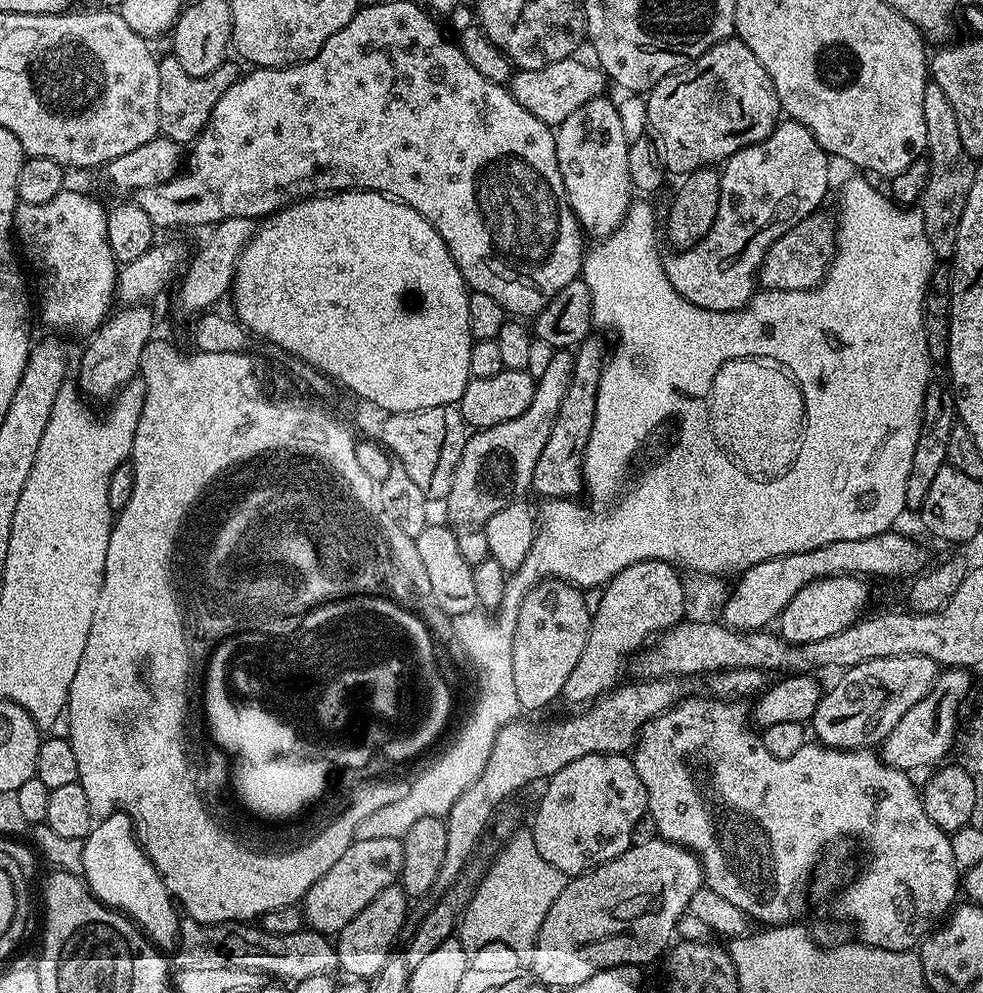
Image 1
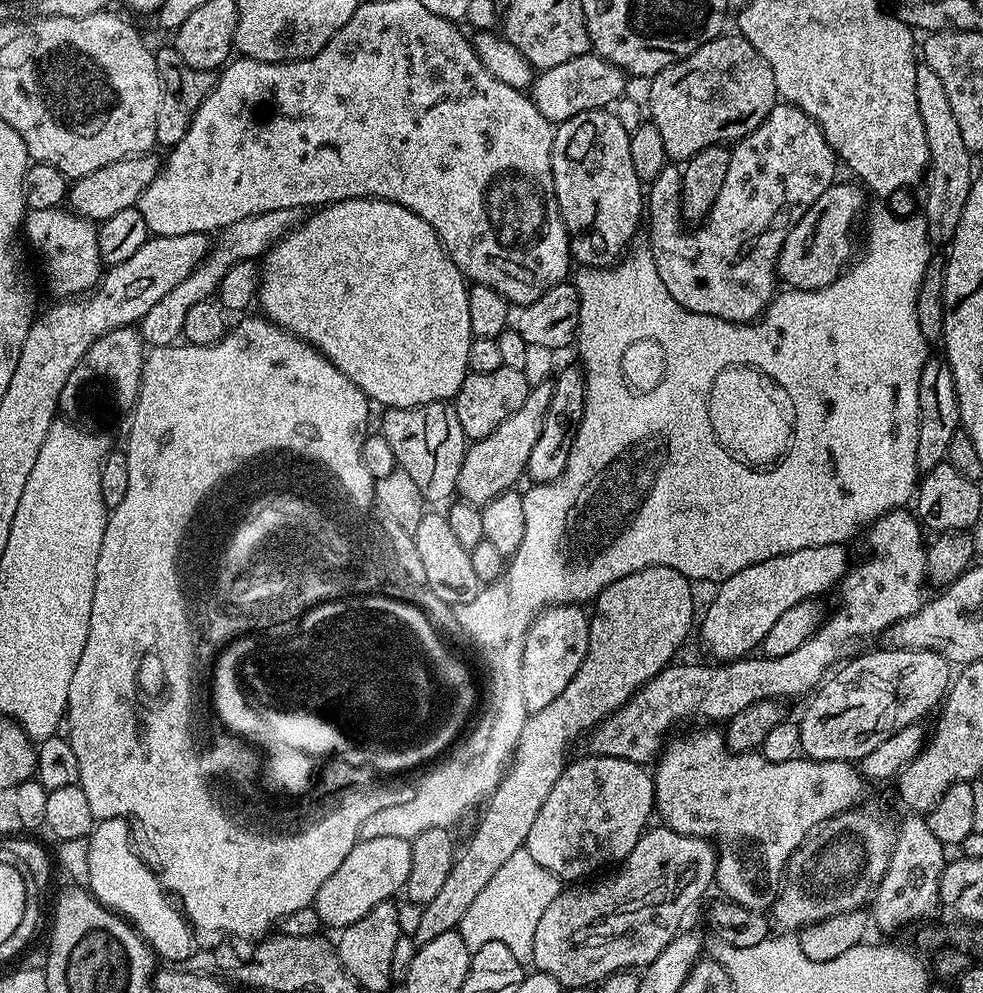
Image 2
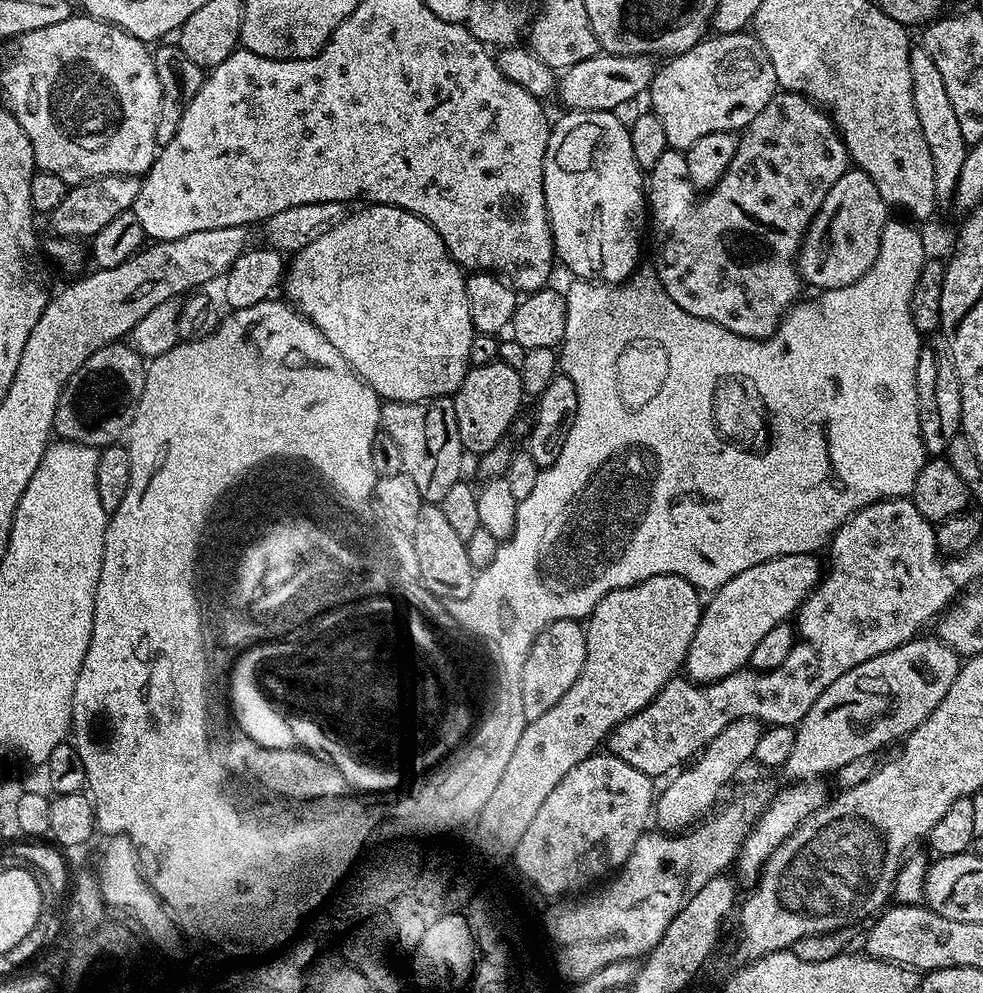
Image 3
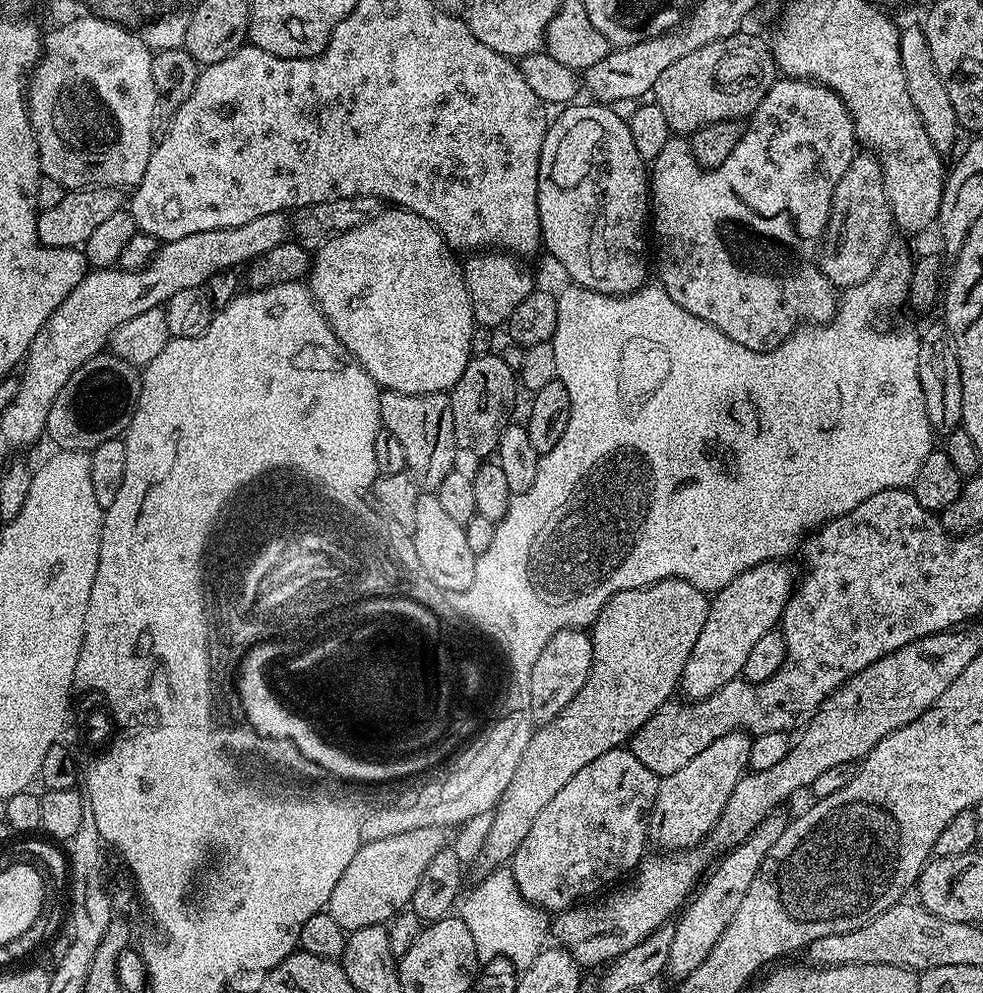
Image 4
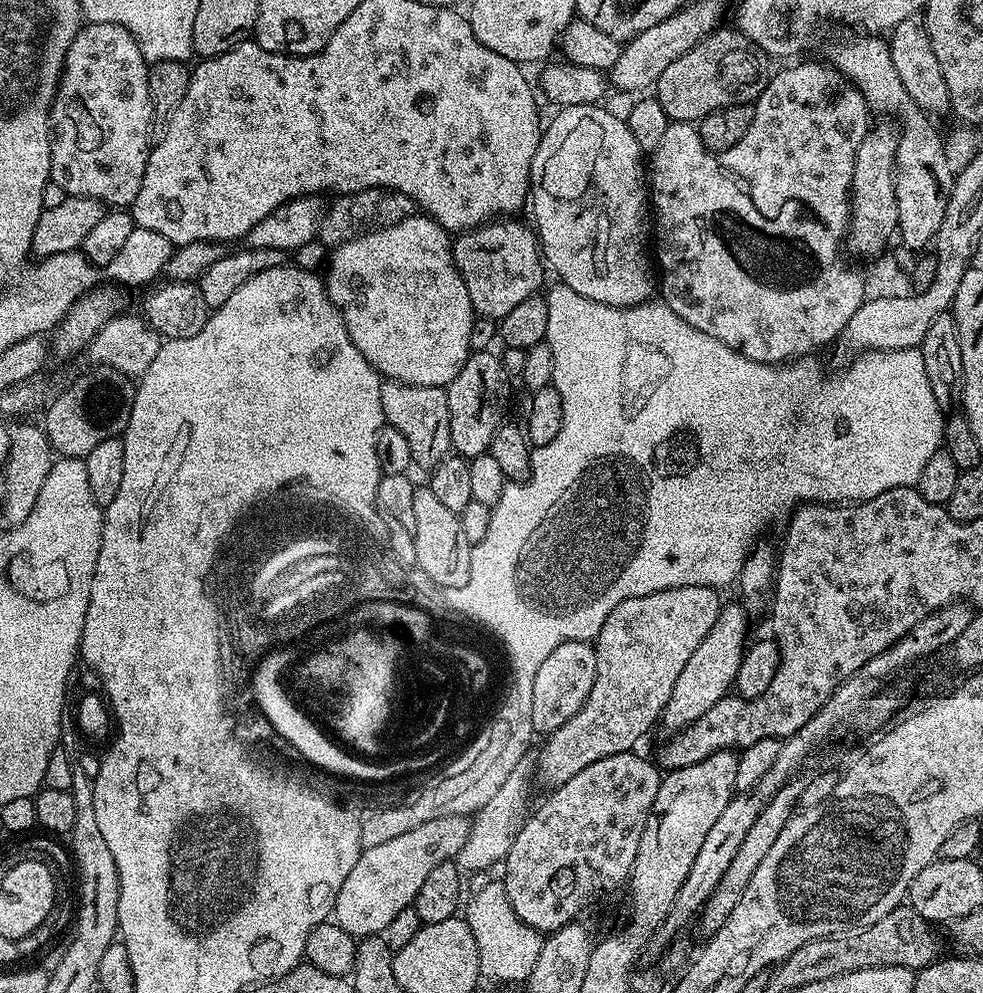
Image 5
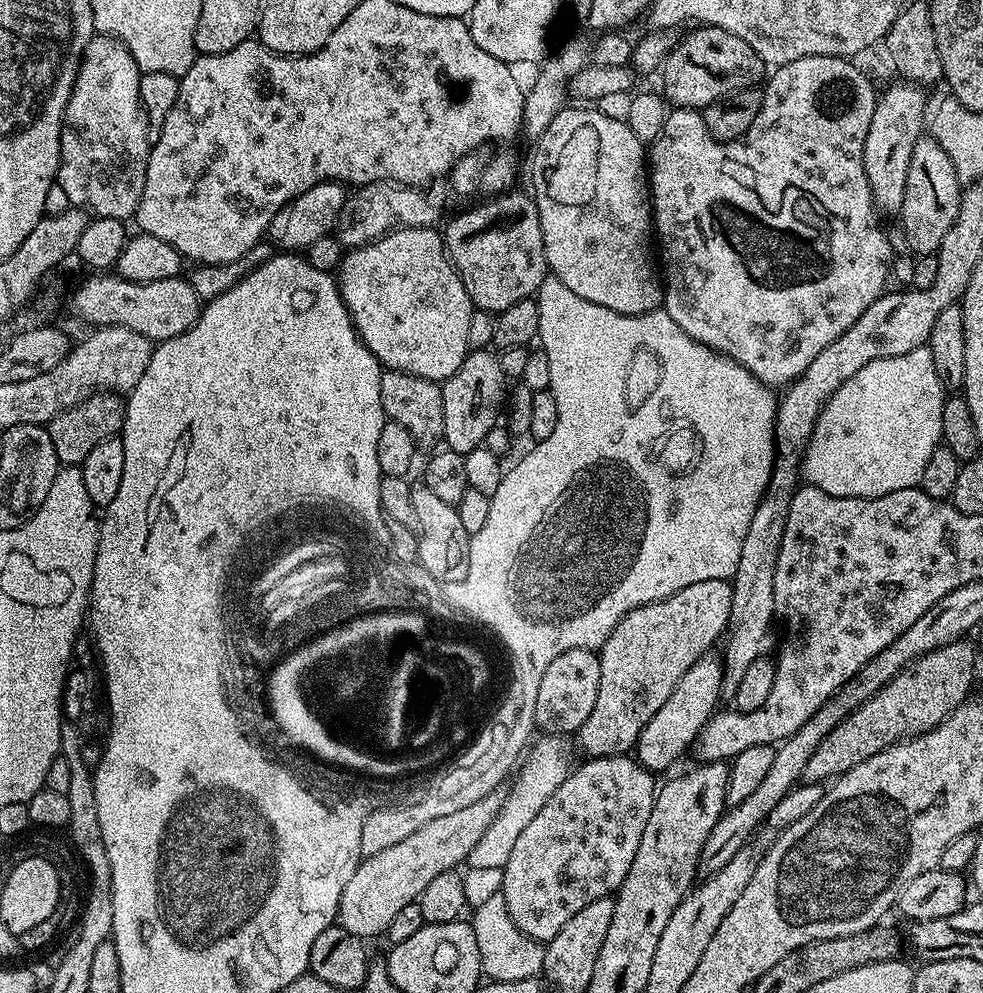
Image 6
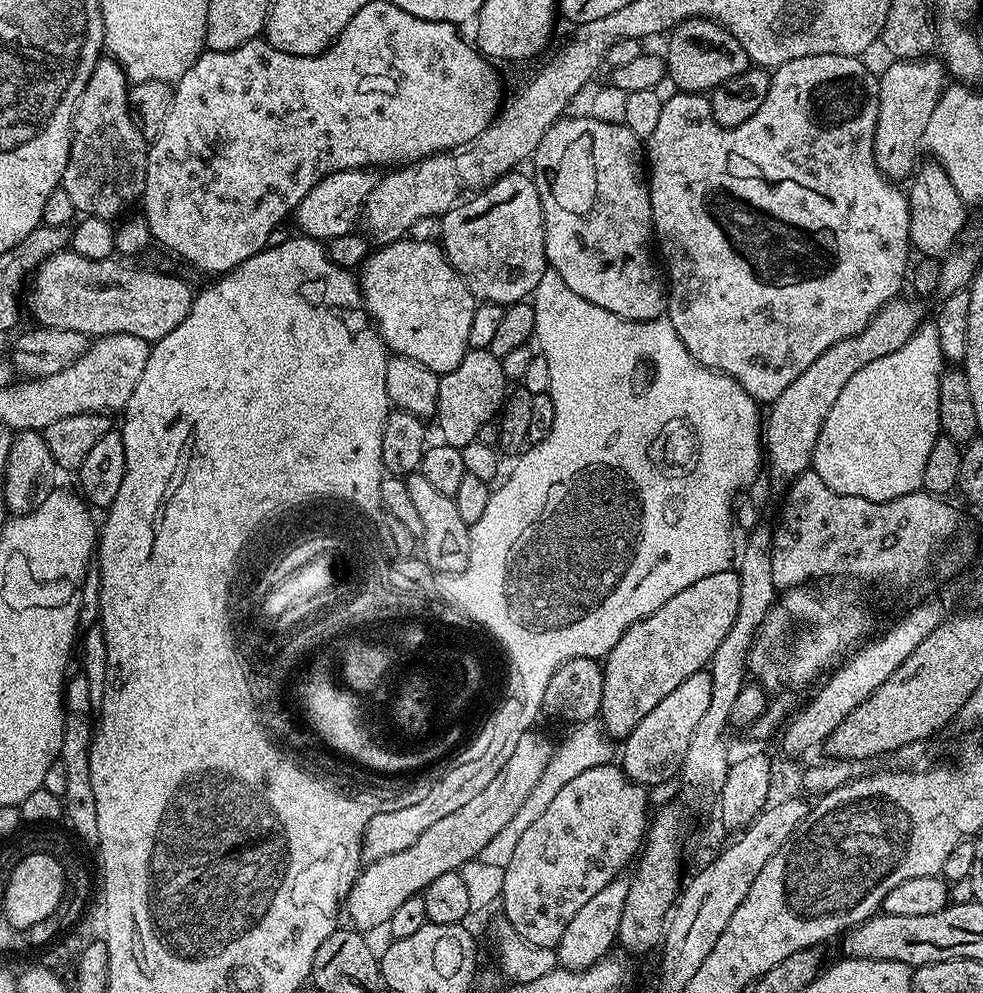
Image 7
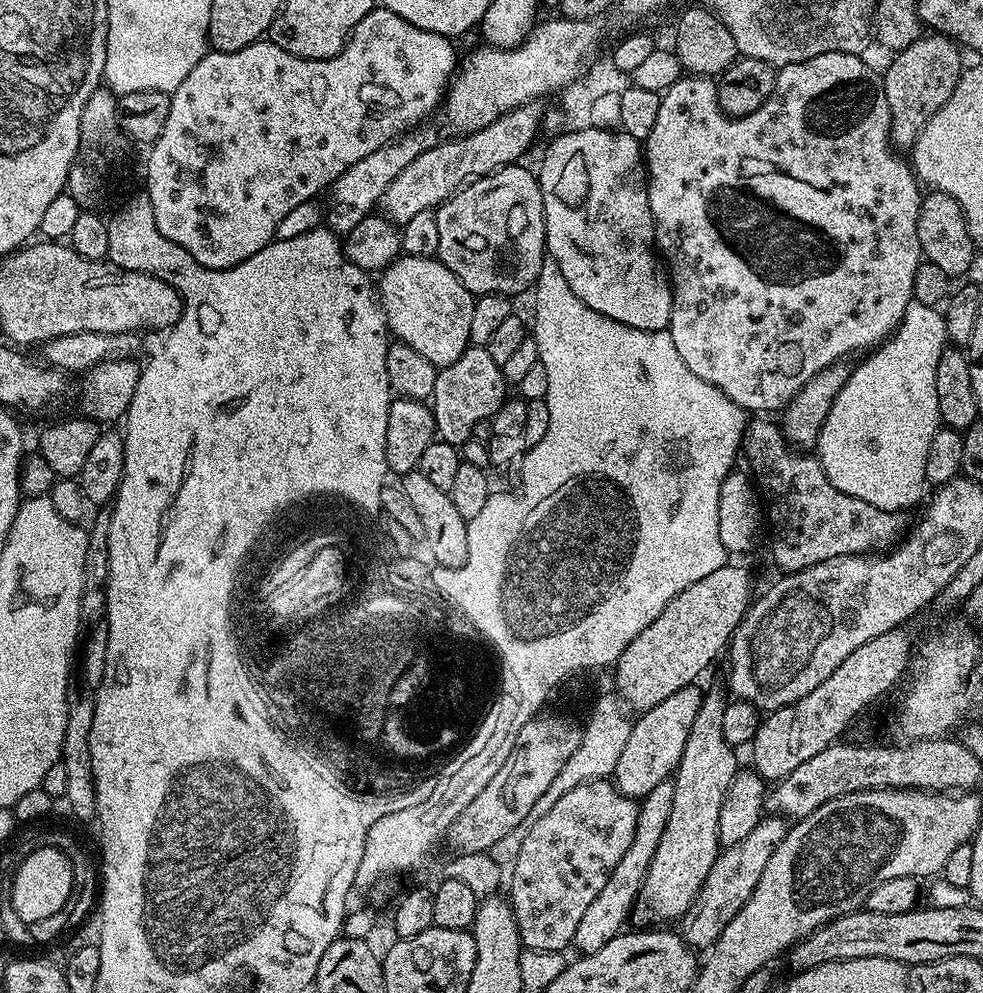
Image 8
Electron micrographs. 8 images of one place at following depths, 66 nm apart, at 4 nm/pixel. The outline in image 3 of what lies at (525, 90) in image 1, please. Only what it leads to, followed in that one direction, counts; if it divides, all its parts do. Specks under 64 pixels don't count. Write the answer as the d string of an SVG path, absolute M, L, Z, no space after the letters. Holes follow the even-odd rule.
M597 54L563 69L558 76L558 97L573 112L610 112L622 102L643 97L652 87L657 65L651 56Z

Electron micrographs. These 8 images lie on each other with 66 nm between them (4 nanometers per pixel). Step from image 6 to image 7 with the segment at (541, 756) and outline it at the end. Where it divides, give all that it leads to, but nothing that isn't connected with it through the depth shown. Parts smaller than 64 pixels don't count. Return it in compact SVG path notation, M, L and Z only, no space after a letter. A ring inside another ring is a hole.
M599 719L573 724L567 731L564 741L553 747L550 762L546 770L542 770L542 778L538 778L538 786L530 790L530 795L526 797L526 802L522 802L518 814L514 814L514 818L510 818L510 822L506 822L506 826L499 834L482 849L482 854L478 857L479 863L484 863L486 867L496 868L496 870L504 869L510 862L510 857L514 855L514 846L518 846L518 838L522 838L522 833L529 828L530 822L537 820L546 810L546 806L550 806L551 800L558 795L558 790L562 790L562 786L566 786L566 782L578 778L578 774L583 774L585 770L594 770L594 766L613 763L614 740L604 731L604 725Z

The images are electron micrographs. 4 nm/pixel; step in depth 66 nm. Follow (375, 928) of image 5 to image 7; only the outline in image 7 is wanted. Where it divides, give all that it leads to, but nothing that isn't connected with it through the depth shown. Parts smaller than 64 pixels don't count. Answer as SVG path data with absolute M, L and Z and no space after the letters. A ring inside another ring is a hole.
M539 730L522 734L518 746L514 746L514 754L506 758L506 766L494 774L486 790L470 798L466 806L454 810L454 814L438 818L438 822L425 830L414 846L406 846L406 850L400 850L398 854L386 854L386 858L378 858L372 864L364 864L348 891L346 916L352 919L351 927L357 930L383 929L406 898L421 895L434 878L463 869L463 864L480 857L482 849L499 834L506 822L510 822L510 818L514 818L514 814L518 814L530 790L538 786L538 778L542 778L542 770L546 770L550 762L553 747L553 741L548 741Z

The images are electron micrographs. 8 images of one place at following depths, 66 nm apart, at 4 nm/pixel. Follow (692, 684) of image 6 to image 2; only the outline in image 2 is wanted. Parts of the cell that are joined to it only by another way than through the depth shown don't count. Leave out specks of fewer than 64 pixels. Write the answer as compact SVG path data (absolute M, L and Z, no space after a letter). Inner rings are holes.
M844 544L806 546L806 550L794 550L790 554L778 554L738 570L730 579L723 581L716 597L704 612L704 621L699 621L700 640L716 662L731 662L744 657L763 645L770 626L794 606L804 600L823 597L827 588L835 589L844 579L850 567L847 547Z

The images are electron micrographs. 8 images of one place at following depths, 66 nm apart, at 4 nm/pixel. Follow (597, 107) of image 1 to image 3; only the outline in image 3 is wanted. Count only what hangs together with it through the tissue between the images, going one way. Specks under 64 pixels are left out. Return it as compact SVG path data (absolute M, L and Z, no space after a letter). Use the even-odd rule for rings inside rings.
M569 111L564 115L568 116L551 125L544 159L546 208L559 263L564 263L573 277L613 286L622 284L641 263L640 239L645 239L650 224L646 176L634 158L629 125L620 121L615 111Z

